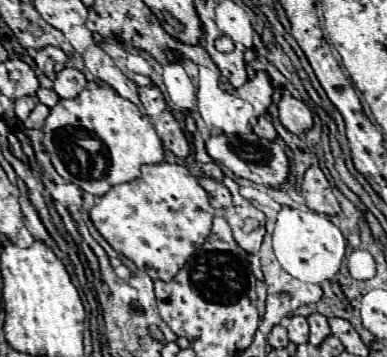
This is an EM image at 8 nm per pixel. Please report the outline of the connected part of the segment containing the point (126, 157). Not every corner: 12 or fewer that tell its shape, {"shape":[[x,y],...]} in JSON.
{"shape":[[88,83],[44,125],[54,169],[86,193],[162,163],[150,117]]}

